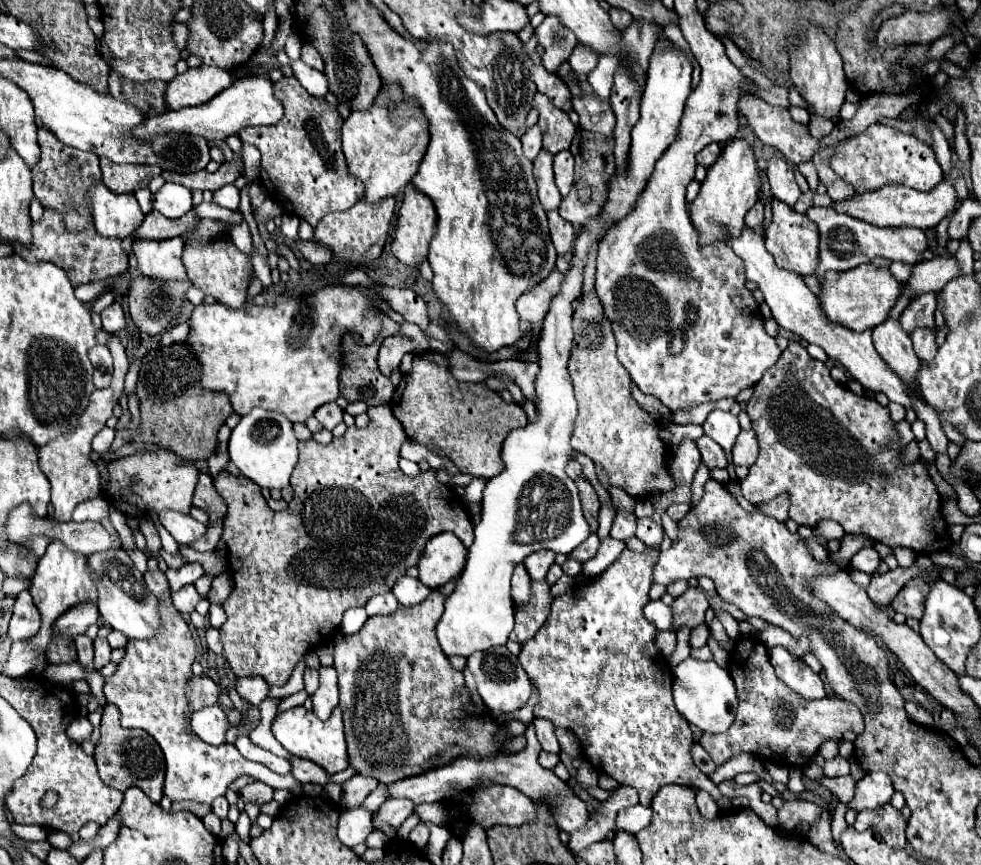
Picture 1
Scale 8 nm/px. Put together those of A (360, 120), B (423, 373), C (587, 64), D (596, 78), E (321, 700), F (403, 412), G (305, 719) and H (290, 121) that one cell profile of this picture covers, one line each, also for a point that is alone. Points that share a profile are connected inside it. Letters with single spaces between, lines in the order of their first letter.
A
B F
C
D
E
G
H

